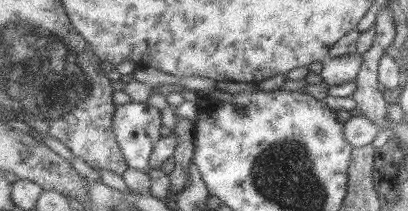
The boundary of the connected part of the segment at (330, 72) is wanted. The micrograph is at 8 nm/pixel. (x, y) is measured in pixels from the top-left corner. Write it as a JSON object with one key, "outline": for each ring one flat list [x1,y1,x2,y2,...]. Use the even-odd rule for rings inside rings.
{"outline":[[351,53,328,58,322,62,319,76,327,86,337,86,353,81,361,66,361,54]]}

